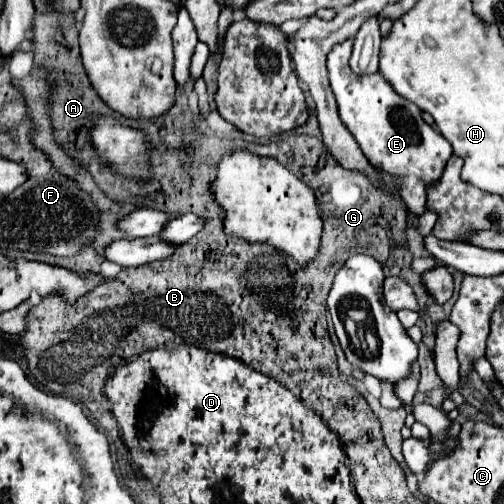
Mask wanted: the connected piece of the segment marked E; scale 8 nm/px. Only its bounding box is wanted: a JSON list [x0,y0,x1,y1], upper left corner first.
[327,38,453,216]

